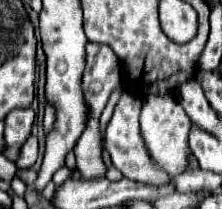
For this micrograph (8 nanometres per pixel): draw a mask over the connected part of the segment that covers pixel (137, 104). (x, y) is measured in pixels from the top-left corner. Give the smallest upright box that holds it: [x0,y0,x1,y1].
[105,91,173,185]

